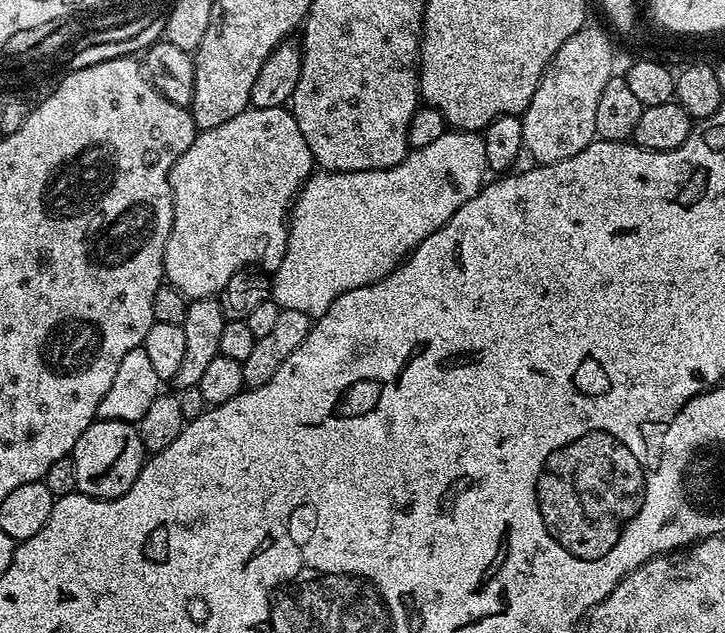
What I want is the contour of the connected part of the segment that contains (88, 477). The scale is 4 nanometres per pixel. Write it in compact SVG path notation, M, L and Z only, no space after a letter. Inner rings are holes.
M93 420L89 428L82 430L82 438L78 438L78 442L74 442L70 455L74 462L76 491L84 496L92 496L96 500L113 500L126 494L130 490L130 486L134 486L146 459L144 443L139 431L133 425L121 420Z

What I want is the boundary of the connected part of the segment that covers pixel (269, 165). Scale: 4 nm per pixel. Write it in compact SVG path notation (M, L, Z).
M287 107L245 108L242 114L222 126L197 131L194 142L174 162L168 181L172 187L174 218L170 238L164 247L164 274L167 283L189 301L219 297L234 274L256 269L275 273L288 245L290 201L314 171L314 161L298 122Z

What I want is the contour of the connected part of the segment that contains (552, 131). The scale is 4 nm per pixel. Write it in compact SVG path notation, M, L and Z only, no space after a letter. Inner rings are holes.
M585 26L578 30L554 54L554 58L546 66L542 78L538 82L538 90L534 90L534 98L530 98L530 106L522 113L522 138L524 152L532 155L537 165L562 162L562 158L574 158L578 150L586 150L586 146L597 139L594 126L594 113L598 110L598 97L606 82L614 74L612 68L612 40L600 28Z

